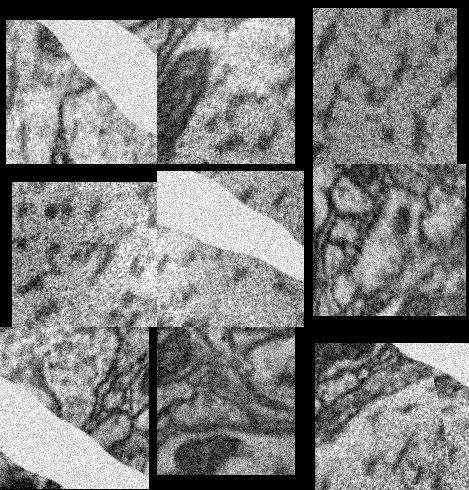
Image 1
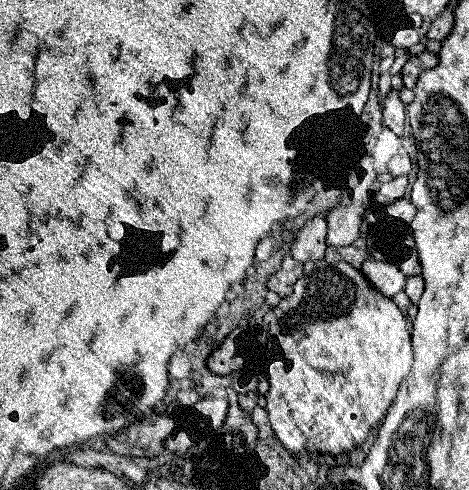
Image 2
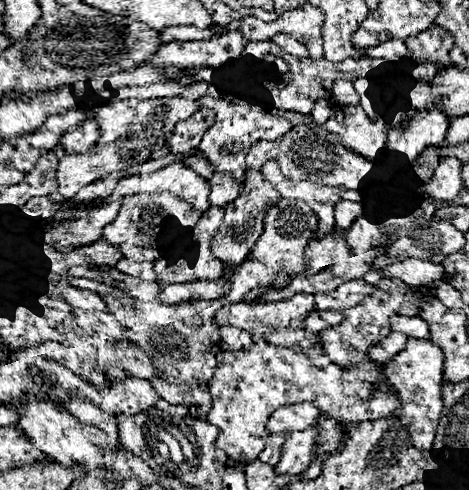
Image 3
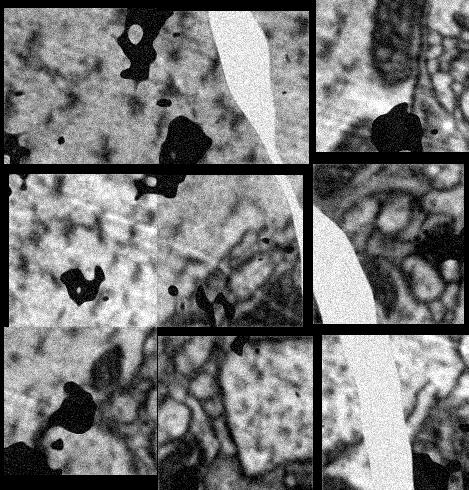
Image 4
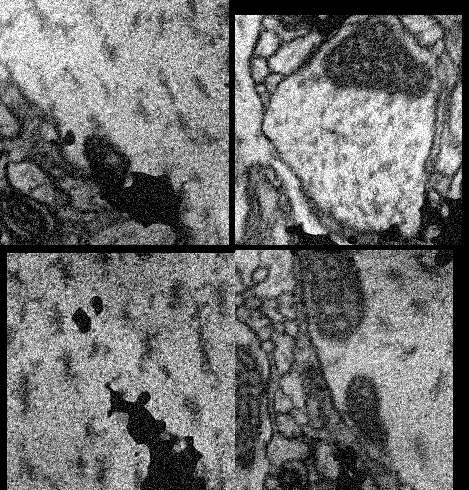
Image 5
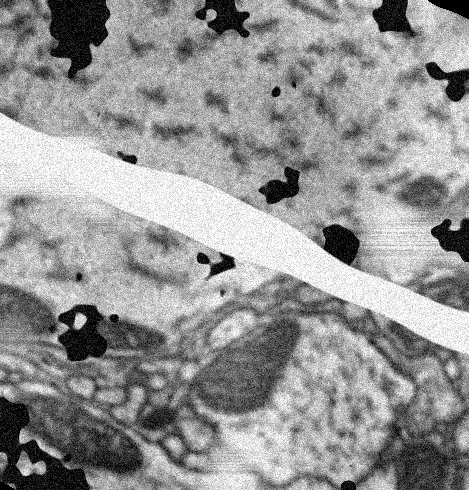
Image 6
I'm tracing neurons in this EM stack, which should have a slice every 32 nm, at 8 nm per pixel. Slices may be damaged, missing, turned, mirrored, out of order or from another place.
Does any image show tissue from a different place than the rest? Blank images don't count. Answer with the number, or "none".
3

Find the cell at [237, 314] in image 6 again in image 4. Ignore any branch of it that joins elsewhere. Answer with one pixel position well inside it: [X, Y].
[243, 281]

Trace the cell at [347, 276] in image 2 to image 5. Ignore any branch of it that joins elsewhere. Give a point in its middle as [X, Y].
[354, 129]

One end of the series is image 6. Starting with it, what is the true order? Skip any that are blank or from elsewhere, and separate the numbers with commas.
6, 4, 5, 2, 1

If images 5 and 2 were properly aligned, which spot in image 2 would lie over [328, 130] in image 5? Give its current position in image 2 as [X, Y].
[356, 364]

